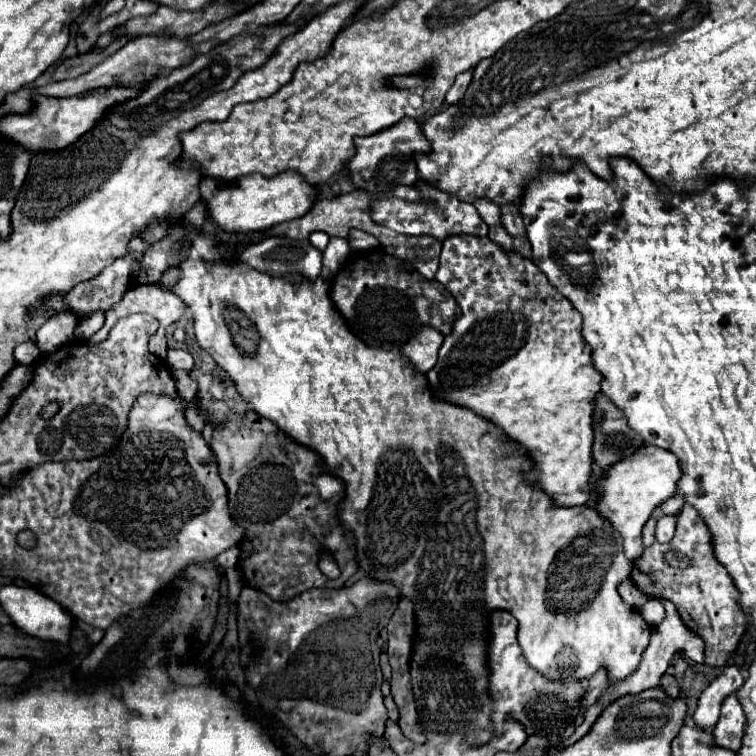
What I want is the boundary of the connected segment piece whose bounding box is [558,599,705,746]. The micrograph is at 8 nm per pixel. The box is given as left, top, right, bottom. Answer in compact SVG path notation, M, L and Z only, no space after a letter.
M659 599L659 601L663 604L665 611L667 611L667 617L665 617L665 619L663 619L663 623L659 623L659 625L653 629L653 633L651 633L649 647L645 649L645 655L643 655L643 659L641 659L641 663L639 663L639 667L643 667L643 669L637 669L637 671L635 671L629 679L625 679L625 683L617 683L616 685L609 686L609 688L601 696L601 699L598 700L595 705L592 705L586 710L584 713L585 719L583 723L576 728L573 735L560 741L558 745L569 746L580 740L589 732L601 713L611 703L613 703L615 699L623 697L625 693L639 693L639 691L645 691L645 689L657 687L657 685L659 685L659 681L661 681L661 677L663 677L663 673L665 673L665 671L667 671L667 667L671 665L671 659L673 659L673 655L675 655L677 651L685 651L685 653L689 653L689 655L691 655L691 659L693 659L693 661L703 663L703 659L705 659L705 643L703 643L703 639L685 627L685 623L683 623L683 621L681 621L681 617L677 615L677 609L673 603L665 599Z

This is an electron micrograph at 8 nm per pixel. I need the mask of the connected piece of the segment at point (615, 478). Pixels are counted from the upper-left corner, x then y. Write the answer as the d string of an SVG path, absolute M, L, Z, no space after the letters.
M647 445L639 451L635 451L631 457L615 463L605 473L605 477L599 481L601 499L599 499L597 509L621 533L621 537L625 541L627 559L633 561L643 551L643 537L641 537L643 525L647 523L651 513L661 503L665 503L667 499L671 499L673 495L679 493L677 481L681 479L681 475L683 473L681 473L681 467L679 467L679 459L671 451Z

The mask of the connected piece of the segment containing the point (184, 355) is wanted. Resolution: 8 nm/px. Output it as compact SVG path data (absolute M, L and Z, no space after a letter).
M169 349L167 351L167 367L171 371L177 371L177 369L191 371L193 369L193 355L187 349Z

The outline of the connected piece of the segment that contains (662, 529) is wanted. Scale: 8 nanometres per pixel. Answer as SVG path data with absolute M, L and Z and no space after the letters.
M661 517L657 521L657 541L659 543L669 543L669 539L673 539L675 535L675 517Z

